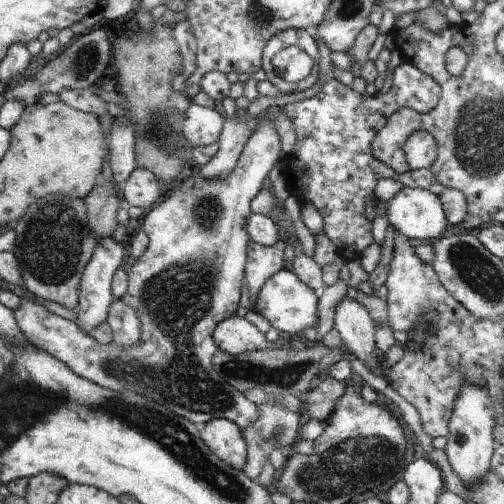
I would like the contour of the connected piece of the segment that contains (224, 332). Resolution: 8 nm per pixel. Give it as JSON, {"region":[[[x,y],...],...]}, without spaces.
{"region":[[[238,316],[222,320],[213,330],[213,339],[218,350],[230,355],[261,351],[273,346],[253,324]]]}

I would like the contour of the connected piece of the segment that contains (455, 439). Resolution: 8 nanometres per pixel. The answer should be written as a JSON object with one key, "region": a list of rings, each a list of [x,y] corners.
{"region":[[[463,382],[463,386],[457,390],[446,425],[448,432],[444,452],[451,470],[467,488],[479,484],[487,474],[487,470],[490,470],[491,455],[495,446],[492,438],[493,426],[495,426],[495,413],[487,389]]]}

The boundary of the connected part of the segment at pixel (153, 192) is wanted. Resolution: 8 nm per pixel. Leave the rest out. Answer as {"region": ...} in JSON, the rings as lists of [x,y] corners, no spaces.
{"region":[[[137,167],[135,172],[121,186],[124,197],[133,206],[151,208],[161,198],[161,180],[151,169]]]}

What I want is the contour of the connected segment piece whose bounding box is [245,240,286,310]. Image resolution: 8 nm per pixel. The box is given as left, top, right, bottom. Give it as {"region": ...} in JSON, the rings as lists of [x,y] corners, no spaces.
{"region":[[[283,240],[275,242],[273,246],[266,247],[253,241],[247,241],[247,262],[245,267],[248,296],[246,307],[253,310],[255,298],[262,288],[263,282],[273,276],[279,269],[283,269]]]}

